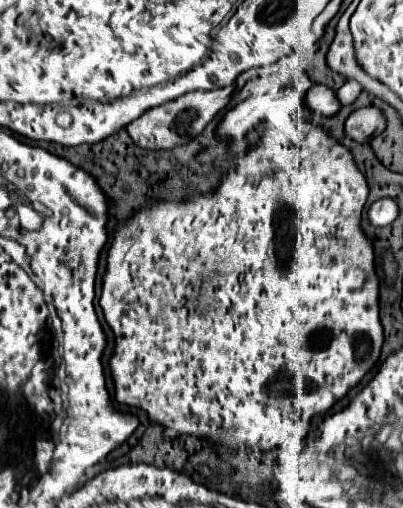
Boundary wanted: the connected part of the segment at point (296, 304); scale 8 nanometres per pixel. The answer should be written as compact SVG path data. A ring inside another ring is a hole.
M293 122L285 128L271 128L259 142L259 146L255 150L249 150L245 156L239 156L235 160L235 172L231 172L223 182L221 186L217 188L215 194L211 196L195 196L191 198L189 202L157 202L157 204L151 204L147 206L145 210L141 210L137 216L133 216L129 222L125 222L123 226L117 228L115 232L115 240L113 240L113 246L109 250L109 260L107 260L107 272L103 276L103 294L101 294L101 306L103 306L103 312L105 312L105 320L109 322L109 326L113 328L115 332L115 354L111 358L111 372L113 372L113 378L115 378L115 398L119 404L129 404L129 406L137 406L137 408L143 408L149 418L153 422L159 422L165 426L165 434L169 438L175 438L175 436L181 436L181 434L193 434L193 436L205 436L209 438L211 442L219 442L223 446L231 446L231 448L239 448L239 446L251 446L251 448L259 448L259 450L271 450L271 448L279 448L279 446L285 446L285 444L293 444L293 442L301 442L309 428L311 428L311 418L319 412L325 412L329 410L337 400L341 400L349 388L353 388L379 360L379 354L381 354L381 344L383 344L383 336L381 336L381 322L379 322L379 278L375 274L375 258L373 258L373 246L371 242L365 238L365 234L361 232L361 212L363 212L363 206L365 206L365 200L367 200L367 194L369 194L369 186L367 186L367 180L365 176L357 170L355 162L353 162L353 156L347 148L343 148L341 144L337 144L323 128L317 128L317 126L311 126L307 122ZM289 234L293 234L293 250L295 250L295 258L293 258L293 264L289 266ZM219 276L227 282L227 286L219 284L215 286L213 284L213 278ZM193 282L203 282L203 288L201 284L199 286L193 286Z

